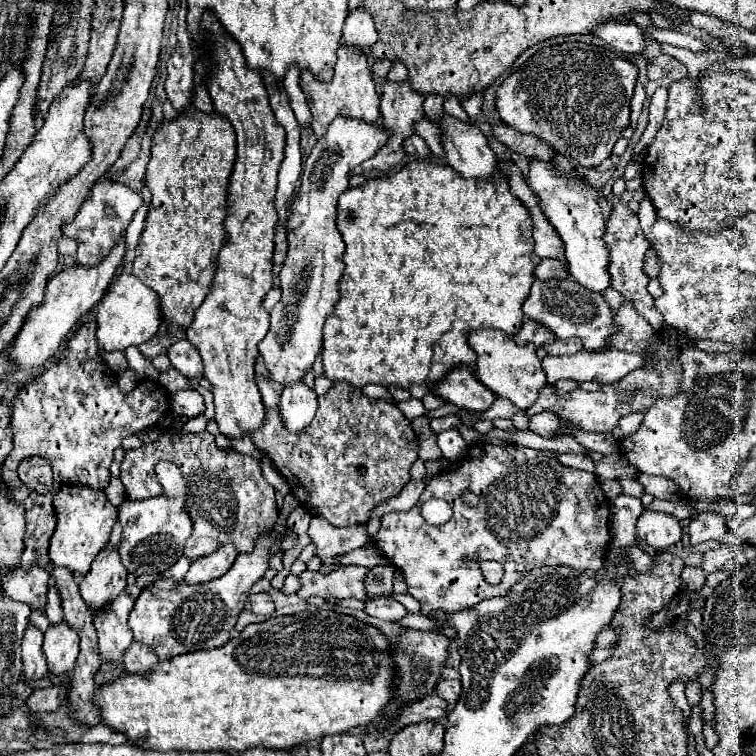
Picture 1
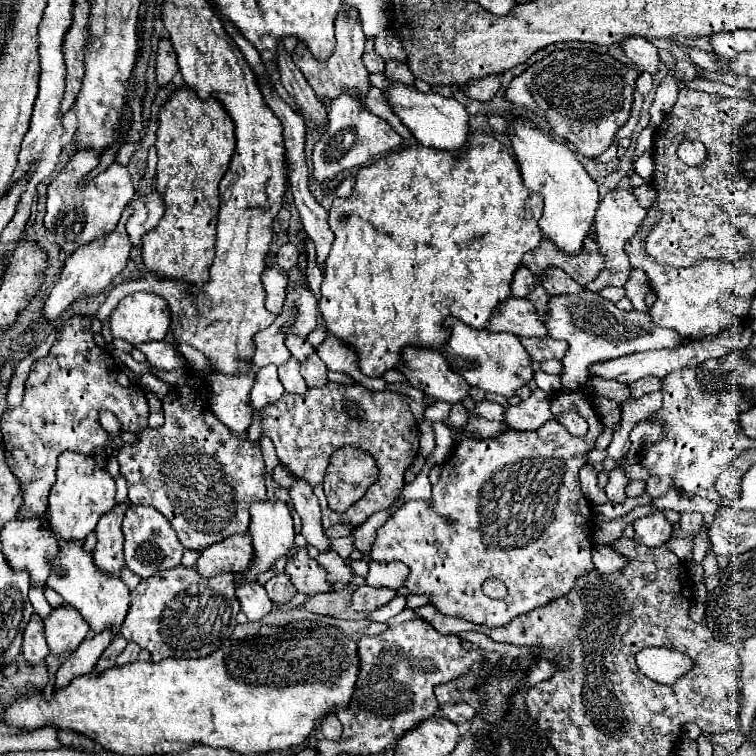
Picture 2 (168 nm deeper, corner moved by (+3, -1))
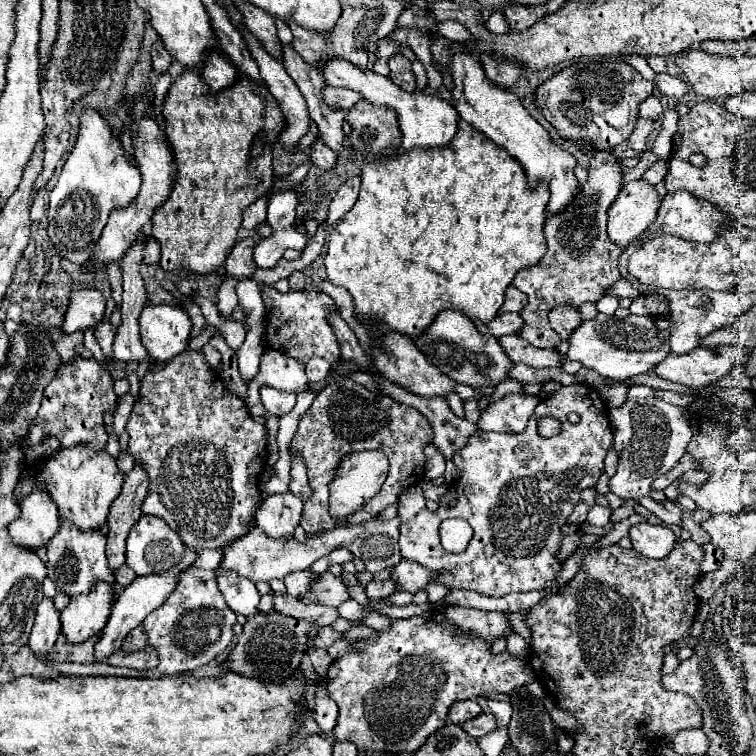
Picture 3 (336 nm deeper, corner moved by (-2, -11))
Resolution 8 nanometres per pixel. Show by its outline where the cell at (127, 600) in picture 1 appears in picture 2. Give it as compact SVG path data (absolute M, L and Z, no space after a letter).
M60 542L60 552L54 558L54 574L50 576L48 588L56 590L66 604L78 608L94 632L102 632L108 626L114 634L120 632L130 604L130 590L120 578L110 578L110 574L102 574L94 566L92 552L84 550L84 542Z

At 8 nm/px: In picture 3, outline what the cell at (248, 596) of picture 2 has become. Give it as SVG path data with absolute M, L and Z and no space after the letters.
M215 572L217 576L217 582L219 582L219 590L223 592L225 596L225 602L241 616L253 616L257 614L257 606L259 606L259 592L255 588L255 584L247 578L241 578L233 572Z

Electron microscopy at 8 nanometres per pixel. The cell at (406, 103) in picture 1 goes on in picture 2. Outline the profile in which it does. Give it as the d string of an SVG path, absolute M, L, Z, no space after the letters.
M388 60L388 62L386 62L384 76L386 76L386 78L392 78L392 80L398 80L398 82L402 82L402 84L406 84L406 86L412 86L412 84L414 84L414 74L410 72L410 68L408 68L406 62Z

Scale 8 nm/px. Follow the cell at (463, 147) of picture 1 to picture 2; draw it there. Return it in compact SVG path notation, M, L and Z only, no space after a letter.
M370 74L370 84L380 88L392 112L404 122L410 134L424 146L438 148L438 150L458 150L466 144L470 126L468 126L468 112L456 98L446 98L436 92L420 92L416 86L404 86L400 82L388 80L382 74Z

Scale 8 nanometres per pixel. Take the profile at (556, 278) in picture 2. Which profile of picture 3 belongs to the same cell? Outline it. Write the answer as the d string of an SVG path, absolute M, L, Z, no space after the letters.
M557 306L553 308L553 312L549 314L549 322L551 322L551 328L563 338L563 340L569 340L571 332L577 328L577 324L581 322L581 312L577 306Z

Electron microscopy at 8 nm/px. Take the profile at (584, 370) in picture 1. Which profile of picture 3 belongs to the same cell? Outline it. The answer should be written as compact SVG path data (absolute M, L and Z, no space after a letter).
M725 344L725 346L715 346L715 348L699 346L699 348L695 348L695 352L689 352L683 356L669 352L663 362L659 362L651 368L651 374L659 376L663 380L669 380L669 382L683 384L687 388L707 388L709 384L715 384L725 374L729 374L735 366L743 366L745 362L747 362L747 354L743 352L741 346L735 346L735 344Z

